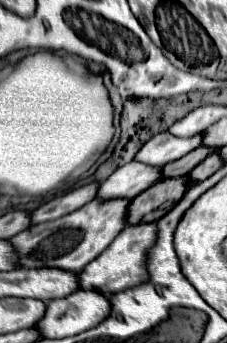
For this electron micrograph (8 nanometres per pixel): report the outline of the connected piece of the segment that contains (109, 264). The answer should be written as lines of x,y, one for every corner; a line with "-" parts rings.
154,223
140,225
138,229
124,227
124,231
118,235
118,241
114,241
114,245
110,245
110,249
106,249
106,253
102,253
102,257
96,257
94,261
90,261
90,265
86,265
86,269
82,269
82,273
78,275
78,289
98,291
108,297
126,287
144,283
146,281
146,253
154,241
156,241

